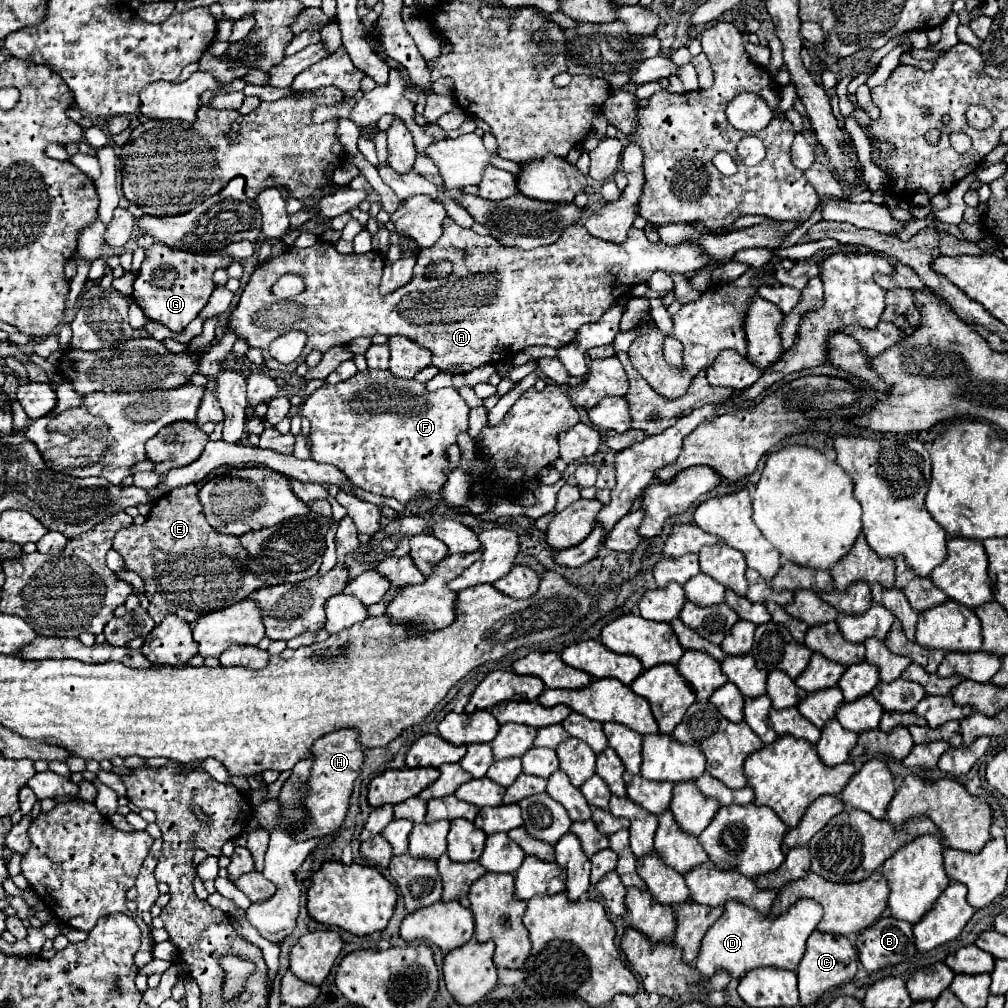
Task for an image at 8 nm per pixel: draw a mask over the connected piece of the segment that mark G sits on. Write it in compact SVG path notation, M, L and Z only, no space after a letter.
M152 244L146 250L146 258L134 280L132 298L144 310L146 318L160 322L174 332L180 332L198 316L198 312L206 306L212 290L216 288L212 282L214 270L226 268L230 262L232 258L224 254L198 254L174 250L164 244Z

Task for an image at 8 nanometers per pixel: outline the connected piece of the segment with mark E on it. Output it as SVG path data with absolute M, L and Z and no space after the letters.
M188 484L186 488L176 488L152 504L152 510L142 526L124 528L114 536L114 550L122 554L126 566L134 570L146 584L146 596L150 600L148 614L156 624L160 624L168 614L176 614L186 622L196 622L200 616L208 612L216 612L250 596L254 590L262 588L264 582L256 580L252 572L246 568L246 552L240 548L236 536L218 534L202 516L202 506L198 502L196 484Z

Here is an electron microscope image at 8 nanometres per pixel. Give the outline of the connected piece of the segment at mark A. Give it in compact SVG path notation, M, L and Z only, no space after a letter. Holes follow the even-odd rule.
M448 220L448 222L444 222L444 234L440 236L440 240L438 240L434 246L430 246L430 248L418 250L418 262L416 262L416 266L414 266L414 278L412 278L408 284L404 284L402 288L398 288L396 292L390 292L390 294L386 294L386 296L378 292L378 288L380 288L380 278L382 278L382 268L384 268L384 258L382 258L380 252L374 252L374 250L372 250L372 252L366 252L366 254L338 254L338 252L334 250L334 246L332 246L330 242L324 242L324 240L318 240L318 242L316 242L314 246L310 246L310 248L288 248L282 256L278 256L278 258L274 258L272 262L266 262L262 268L256 268L256 270L254 270L254 274L250 276L248 286L246 286L244 292L242 292L242 298L240 298L240 302L238 302L238 308L236 308L236 310L232 312L232 316L230 316L228 326L234 328L234 330L238 332L240 338L246 338L250 346L256 346L256 348L262 350L264 362L266 362L268 368L280 370L280 372L294 372L294 370L296 370L296 364L302 364L302 362L306 360L306 356L308 356L312 350L326 352L326 350L330 350L332 346L350 344L350 342L352 342L354 338L358 338L358 336L368 336L368 338L372 338L374 334L386 334L386 336L400 334L400 336L410 338L410 340L416 342L418 346L428 348L428 350L432 352L432 366L436 366L440 372L448 372L448 374L468 374L468 372L472 372L474 368L484 366L484 364L490 364L490 362L508 362L508 360L512 360L518 352L522 352L524 348L530 348L530 346L552 346L552 348L562 348L562 346L570 344L570 342L576 338L580 326L598 322L598 320L604 316L604 312L610 310L610 306L614 304L614 300L622 298L622 294L626 294L636 282L648 282L650 276L652 276L656 270L662 270L662 272L666 272L666 274L670 274L670 276L672 276L672 274L686 274L686 272L692 272L692 270L700 270L702 266L708 266L710 262L712 262L712 260L710 260L708 256L704 256L704 252L700 252L700 248L696 248L696 244L676 244L676 246L666 246L666 244L662 244L662 242L650 244L650 242L646 240L646 236L644 236L644 230L636 230L636 228L630 228L630 230L628 230L626 242L616 244L616 242L606 242L606 240L594 238L594 236L588 234L584 226L574 224L574 226L564 228L562 234L560 234L560 238L558 238L554 244L550 244L550 246L540 246L540 248L534 248L534 250L522 250L522 248L514 248L514 246L512 246L512 248L506 248L506 246L502 246L494 236L480 236L480 234L476 234L472 228L462 228L462 226L458 226L456 222ZM460 250L466 250L466 252L468 252L468 258L460 258ZM436 258L446 258L446 260L450 260L450 262L454 264L454 274L452 274L450 278L446 278L446 280L434 280L434 282L428 280L428 278L424 278L424 268L426 268L428 260L436 260ZM284 274L296 274L296 276L300 276L300 278L304 280L304 284L306 284L306 290L300 292L298 296L290 298L290 300L278 300L278 298L270 292L270 286L272 286L280 276L284 276ZM290 330L302 330L302 332L306 332L306 334L308 334L308 342L306 342L306 348L304 348L302 356L300 356L296 362L292 362L292 364L280 364L280 362L276 362L276 360L270 356L268 346L270 346L276 338L284 336L284 334L290 332Z

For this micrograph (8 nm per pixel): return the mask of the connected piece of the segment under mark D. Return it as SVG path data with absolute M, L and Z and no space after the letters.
M800 900L788 914L770 918L760 916L754 908L742 904L726 904L724 914L716 920L716 924L706 932L702 940L700 954L696 958L696 968L704 976L714 976L718 970L730 972L734 980L740 980L746 972L754 968L782 968L782 970L798 970L798 964L806 950L808 936L816 930L822 916L822 908L814 900Z

